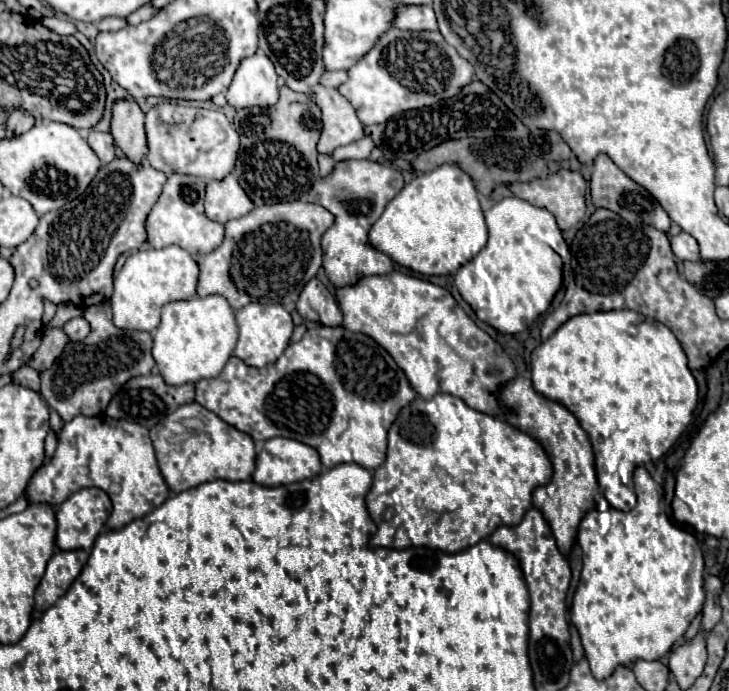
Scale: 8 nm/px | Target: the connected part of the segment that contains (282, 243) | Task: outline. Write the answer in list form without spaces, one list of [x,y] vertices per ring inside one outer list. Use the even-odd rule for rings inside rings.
[[[302,201],[254,207],[248,215],[228,221],[222,245],[196,259],[200,267],[198,295],[218,293],[228,299],[232,309],[240,309],[250,301],[292,305],[322,265],[320,237],[332,221],[324,207]],[[232,281],[246,299],[232,299]]]

